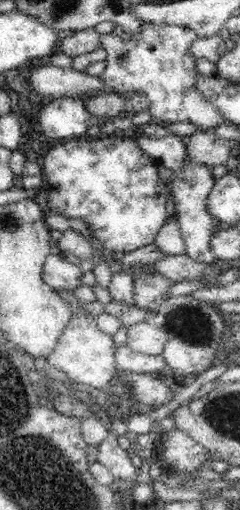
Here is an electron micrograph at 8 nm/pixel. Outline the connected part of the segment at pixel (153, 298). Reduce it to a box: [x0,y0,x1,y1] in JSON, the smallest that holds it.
[129,266,174,317]

